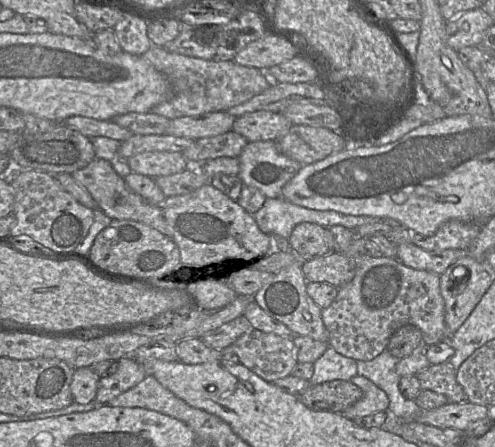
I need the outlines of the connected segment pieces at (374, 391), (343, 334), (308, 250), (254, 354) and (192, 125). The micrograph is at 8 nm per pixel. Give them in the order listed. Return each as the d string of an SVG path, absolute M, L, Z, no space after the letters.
M360 375L351 378L350 381L362 390L363 397L342 412L346 418L354 420L388 410L389 400L386 393L372 381Z
M368 255L354 258L354 278L338 288L331 305L321 312L329 345L339 354L355 361L370 361L386 349L391 335L407 324L421 330L425 346L448 340L440 275L412 269L397 258Z
M315 223L296 225L288 239L290 249L300 258L313 258L333 251L333 239L328 230Z
M252 330L232 345L239 363L267 382L291 375L298 363L292 337Z
M228 111L179 117L170 120L167 134L193 140L217 136L231 131L235 119Z

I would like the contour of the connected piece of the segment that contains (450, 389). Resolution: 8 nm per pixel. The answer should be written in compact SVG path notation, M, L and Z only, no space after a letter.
M450 361L430 365L416 376L421 390L431 390L447 397L448 403L462 403L467 396L462 386L457 382L455 369Z

